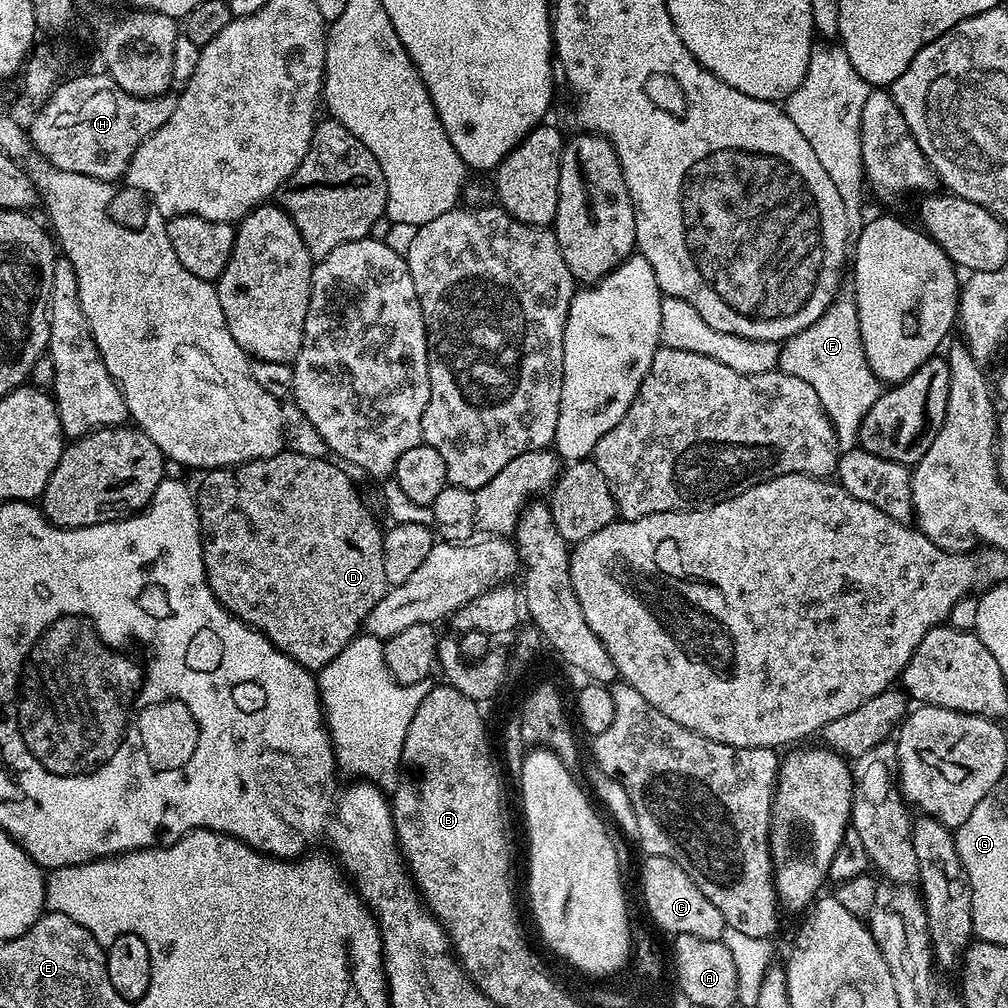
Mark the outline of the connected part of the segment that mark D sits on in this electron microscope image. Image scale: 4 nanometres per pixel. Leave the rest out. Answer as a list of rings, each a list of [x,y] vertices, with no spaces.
[[[281,450],[277,456],[265,460],[251,460],[245,464],[234,464],[231,468],[214,468],[200,484],[200,492],[195,493],[196,509],[200,519],[200,541],[202,542],[202,558],[210,590],[214,598],[232,616],[238,617],[243,624],[257,628],[282,654],[286,654],[294,662],[298,662],[309,672],[316,674],[325,668],[351,640],[355,640],[363,629],[364,619],[378,606],[378,602],[388,593],[386,570],[382,567],[382,542],[384,532],[376,525],[358,489],[352,485],[352,480],[343,472],[345,469],[339,463],[328,458],[306,458],[306,454],[294,454]]]

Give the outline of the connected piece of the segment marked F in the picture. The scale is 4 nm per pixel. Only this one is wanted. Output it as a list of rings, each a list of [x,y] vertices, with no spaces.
[[[841,290],[818,322],[780,344],[778,368],[794,378],[800,378],[814,390],[814,394],[818,394],[818,402],[822,402],[822,410],[832,423],[840,451],[849,452],[857,447],[856,435],[862,426],[862,418],[866,418],[866,410],[878,402],[882,381],[868,365],[858,326],[856,297],[851,291]]]

